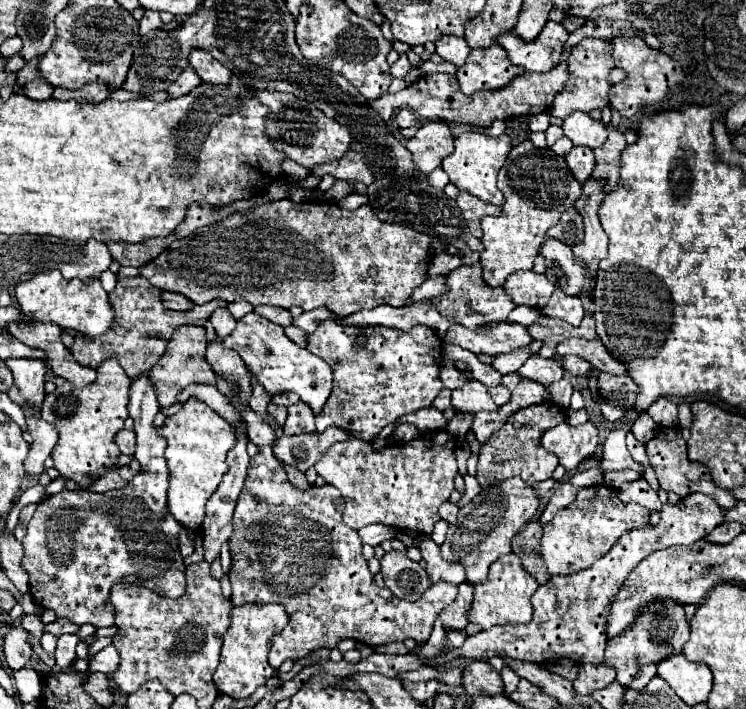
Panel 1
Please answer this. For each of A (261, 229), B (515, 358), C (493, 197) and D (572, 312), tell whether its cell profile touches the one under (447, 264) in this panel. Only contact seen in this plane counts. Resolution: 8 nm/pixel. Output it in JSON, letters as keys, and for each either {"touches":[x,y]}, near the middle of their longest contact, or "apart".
{"A":{"touches":[428,265]},"B":"apart","C":"apart","D":"apart"}

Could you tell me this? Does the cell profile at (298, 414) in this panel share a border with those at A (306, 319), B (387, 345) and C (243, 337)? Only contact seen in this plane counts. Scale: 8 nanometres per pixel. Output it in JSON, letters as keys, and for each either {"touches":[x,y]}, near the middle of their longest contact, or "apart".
{"A":"apart","B":{"touches":[314,423]},"C":{"touches":[308,406]}}

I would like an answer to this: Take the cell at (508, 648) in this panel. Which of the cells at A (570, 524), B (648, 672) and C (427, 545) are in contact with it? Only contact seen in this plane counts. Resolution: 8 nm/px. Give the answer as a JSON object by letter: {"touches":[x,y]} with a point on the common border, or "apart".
{"A":{"touches":[603,554]},"B":"apart","C":"apart"}

